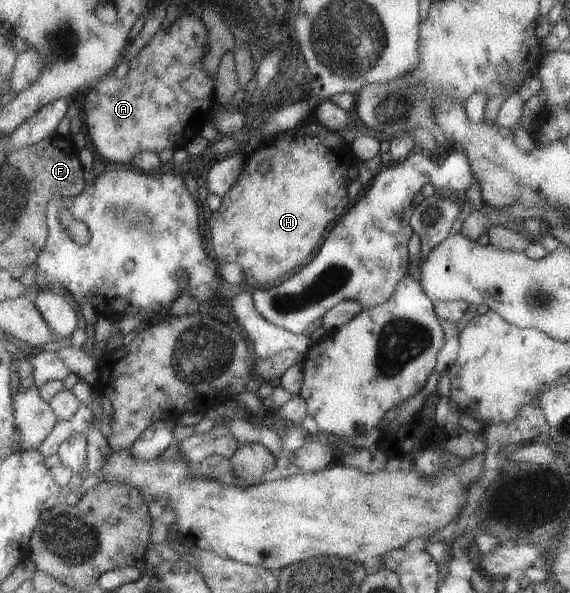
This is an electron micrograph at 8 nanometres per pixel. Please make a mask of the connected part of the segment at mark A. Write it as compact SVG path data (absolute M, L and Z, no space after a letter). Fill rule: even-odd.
M187 16L172 23L166 30L159 29L147 46L131 62L129 74L123 80L107 76L93 92L85 98L83 124L91 136L95 152L102 158L119 164L129 164L143 151L163 152L168 148L184 148L187 142L198 136L203 126L210 122L216 107L215 75L203 73L207 28L197 16Z

